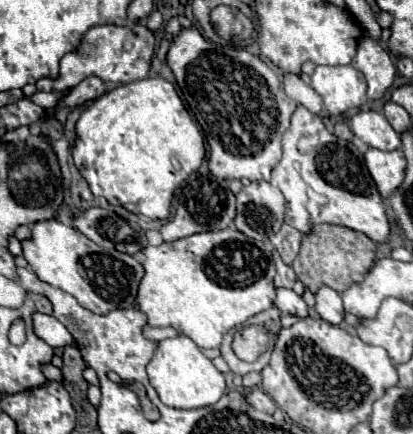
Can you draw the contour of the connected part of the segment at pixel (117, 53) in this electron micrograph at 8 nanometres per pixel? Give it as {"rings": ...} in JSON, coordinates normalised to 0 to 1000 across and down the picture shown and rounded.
{"rings":[[[339,55],[320,60],[228,60],[218,65],[199,101],[184,120],[160,124],[145,141],[143,173],[136,184],[102,180],[87,189],[92,207],[107,212],[131,212],[131,207],[155,207],[186,198],[213,175],[237,175],[252,189],[320,189],[354,180],[363,157],[368,157],[368,129],[373,129],[373,78]]]}

